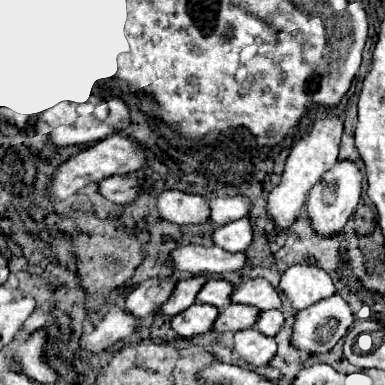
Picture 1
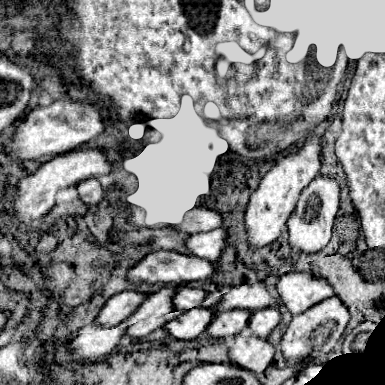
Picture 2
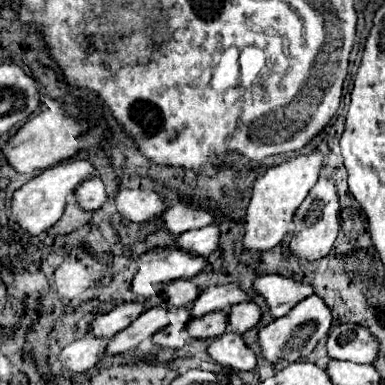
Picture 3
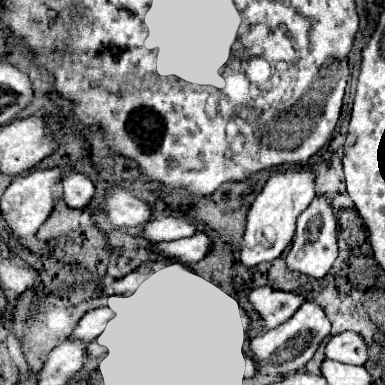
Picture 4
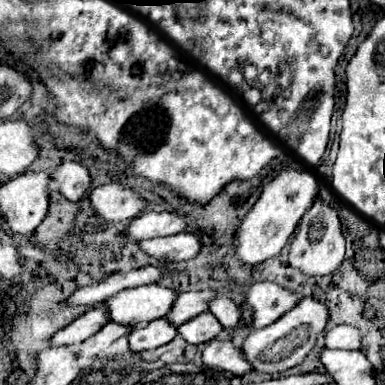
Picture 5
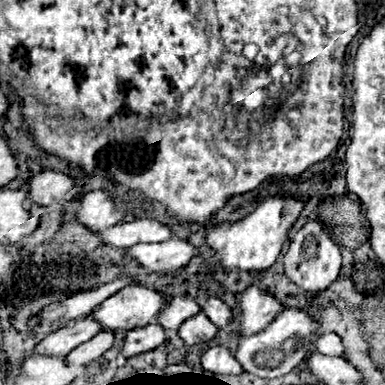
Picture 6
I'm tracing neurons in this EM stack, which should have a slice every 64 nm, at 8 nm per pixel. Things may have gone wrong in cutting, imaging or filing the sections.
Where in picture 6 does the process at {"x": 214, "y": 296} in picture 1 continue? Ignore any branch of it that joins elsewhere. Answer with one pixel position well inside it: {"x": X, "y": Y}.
{"x": 135, "y": 307}

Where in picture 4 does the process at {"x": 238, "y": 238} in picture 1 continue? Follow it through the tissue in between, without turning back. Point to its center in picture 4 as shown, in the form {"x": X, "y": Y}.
{"x": 187, "y": 251}

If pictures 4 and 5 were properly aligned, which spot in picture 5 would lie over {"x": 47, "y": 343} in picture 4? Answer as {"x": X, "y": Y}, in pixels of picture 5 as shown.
{"x": 51, "y": 337}

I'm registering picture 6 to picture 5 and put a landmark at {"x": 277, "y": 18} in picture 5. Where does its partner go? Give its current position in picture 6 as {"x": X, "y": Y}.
{"x": 280, "y": 11}

